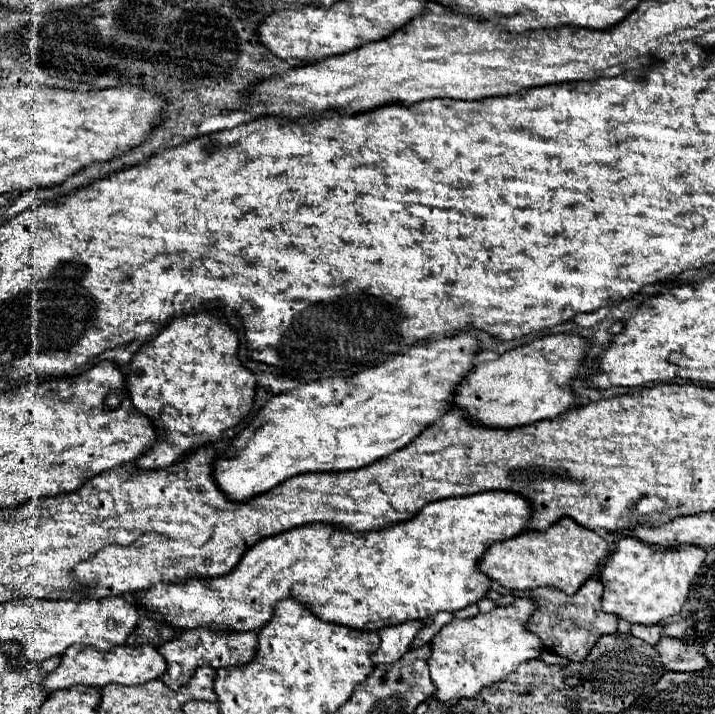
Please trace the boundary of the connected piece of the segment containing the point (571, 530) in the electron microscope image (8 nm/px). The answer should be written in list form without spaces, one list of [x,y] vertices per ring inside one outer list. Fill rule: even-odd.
[[[563,517],[545,531],[529,529],[513,539],[491,545],[481,559],[481,571],[509,589],[531,591],[537,587],[555,587],[573,595],[597,571],[599,561],[607,555],[609,547],[601,535],[581,529],[571,517]]]

